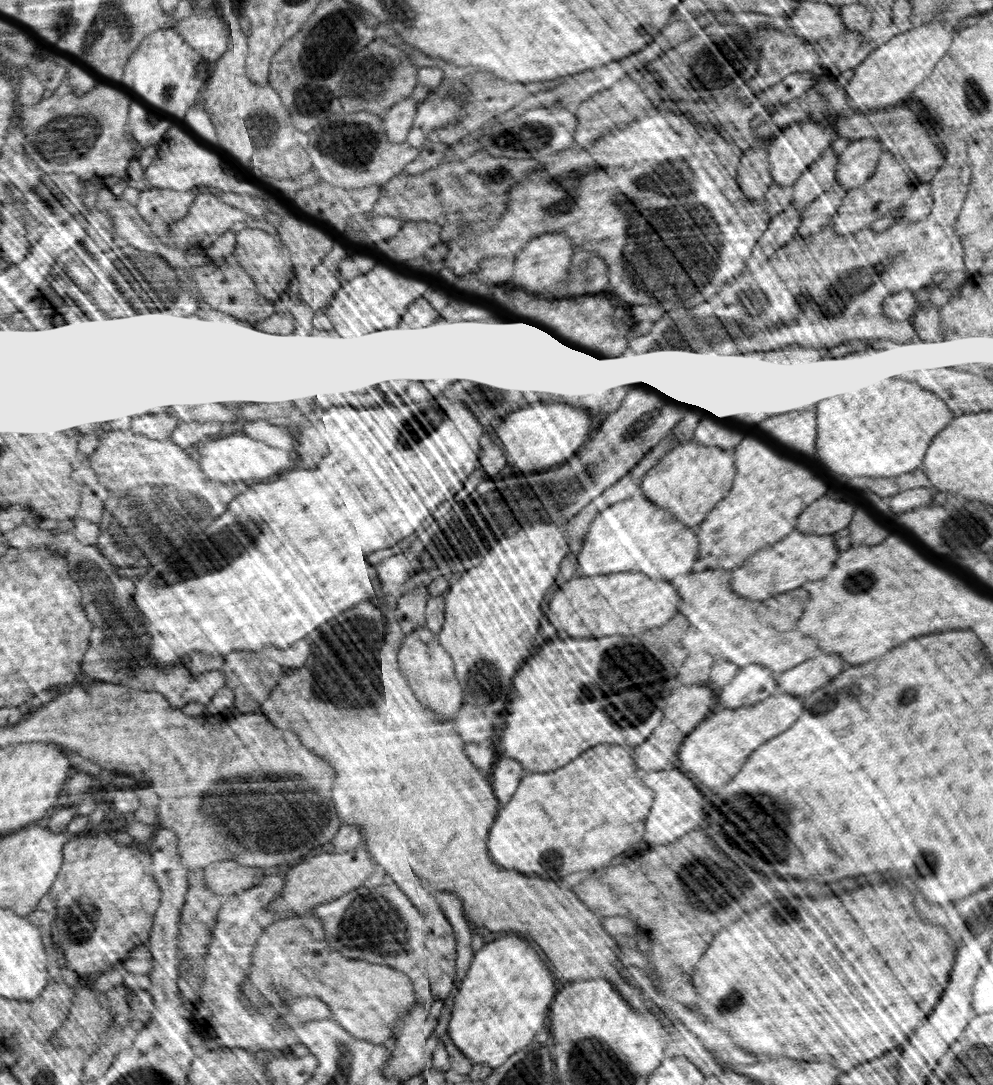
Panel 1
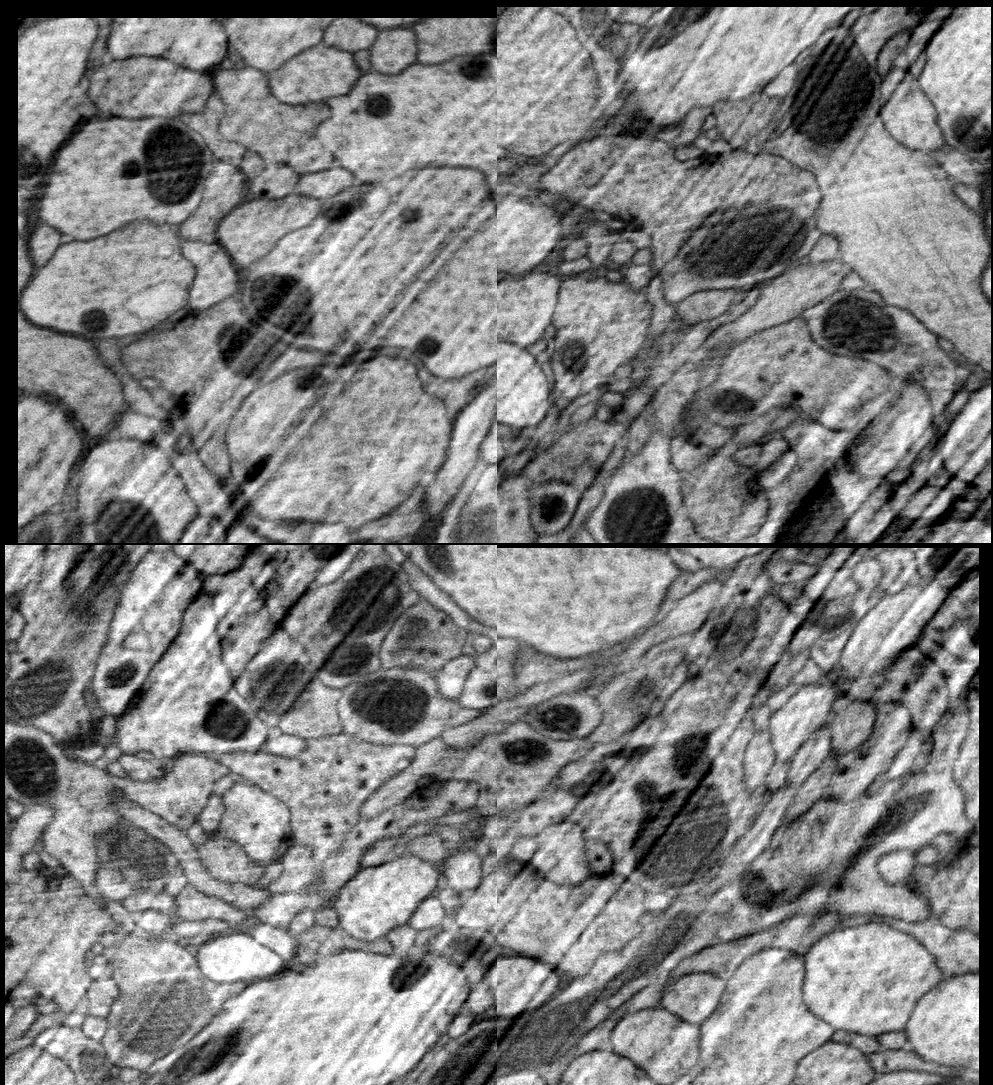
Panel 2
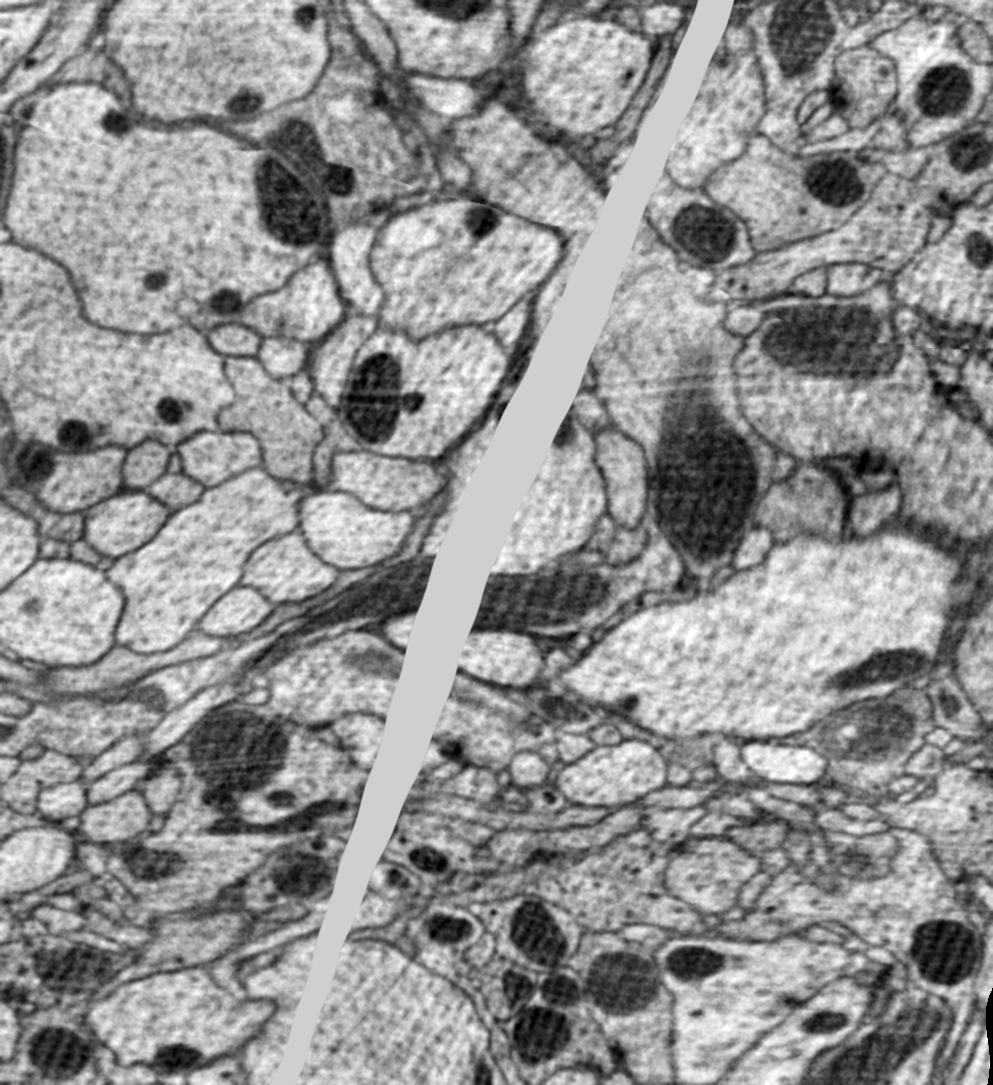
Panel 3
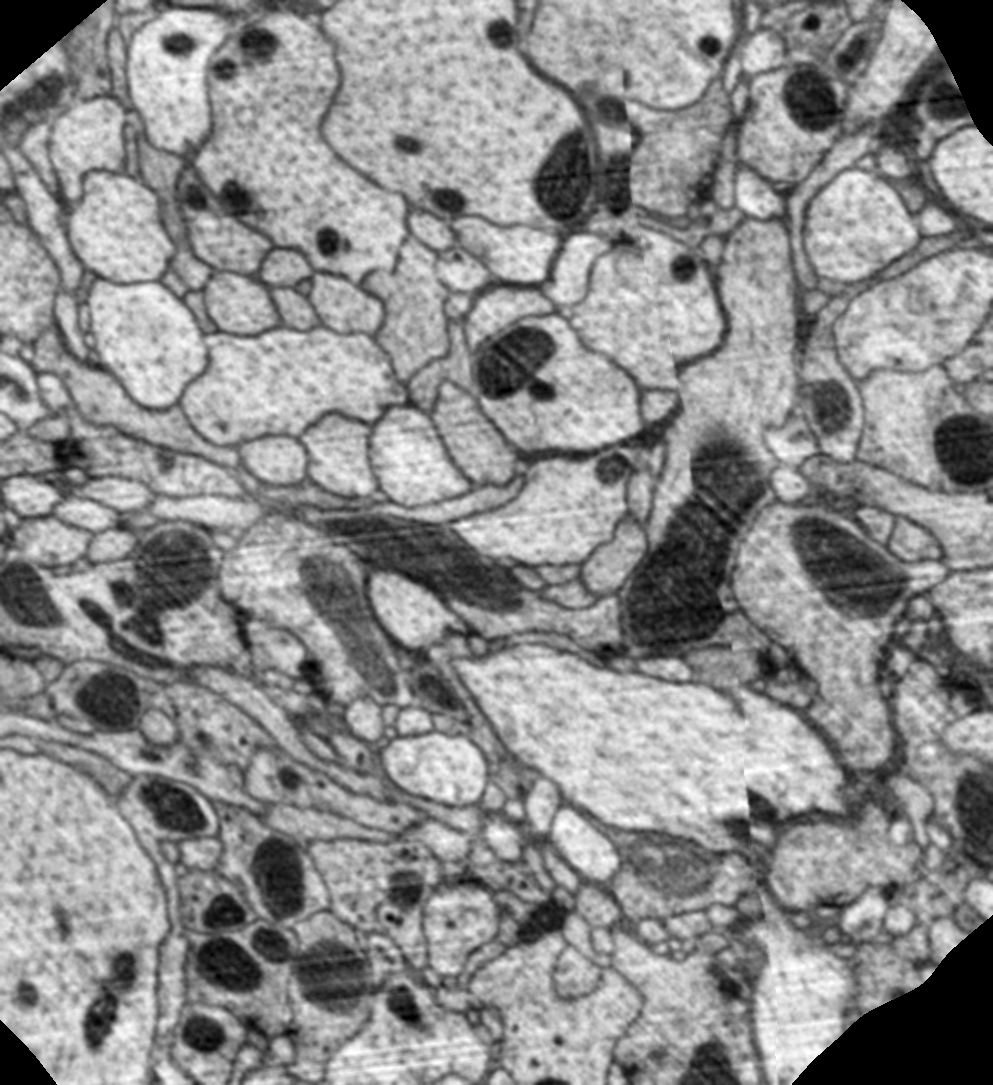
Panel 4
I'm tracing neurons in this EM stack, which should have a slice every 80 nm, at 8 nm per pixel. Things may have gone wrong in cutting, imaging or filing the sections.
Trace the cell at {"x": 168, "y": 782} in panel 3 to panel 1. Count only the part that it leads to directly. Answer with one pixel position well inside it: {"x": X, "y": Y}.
{"x": 754, "y": 180}

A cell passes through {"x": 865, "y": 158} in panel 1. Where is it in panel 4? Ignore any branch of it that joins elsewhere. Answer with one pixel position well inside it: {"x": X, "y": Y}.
{"x": 30, "y": 497}

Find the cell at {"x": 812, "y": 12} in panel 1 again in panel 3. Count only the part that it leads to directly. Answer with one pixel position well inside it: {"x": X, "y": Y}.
{"x": 61, "y": 922}

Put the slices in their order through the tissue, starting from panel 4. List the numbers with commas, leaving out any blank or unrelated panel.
4, 3, 2, 1

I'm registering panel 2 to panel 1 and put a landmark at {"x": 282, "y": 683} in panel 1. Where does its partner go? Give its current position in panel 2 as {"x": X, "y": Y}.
{"x": 768, "y": 114}

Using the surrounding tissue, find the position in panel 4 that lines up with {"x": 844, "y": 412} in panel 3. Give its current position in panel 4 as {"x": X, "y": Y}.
{"x": 799, "y": 619}

